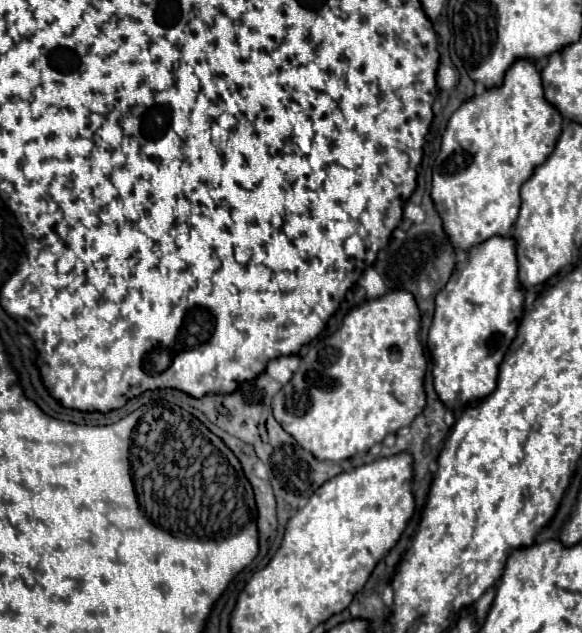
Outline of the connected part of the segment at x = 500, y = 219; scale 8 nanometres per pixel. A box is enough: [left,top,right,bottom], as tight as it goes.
[431,59,563,249]

